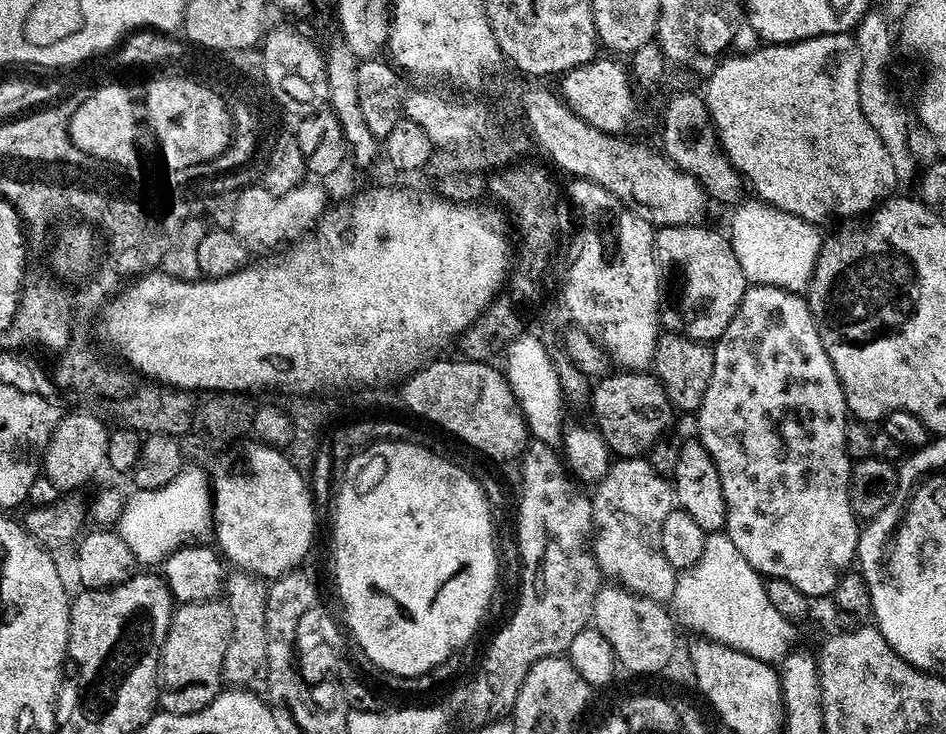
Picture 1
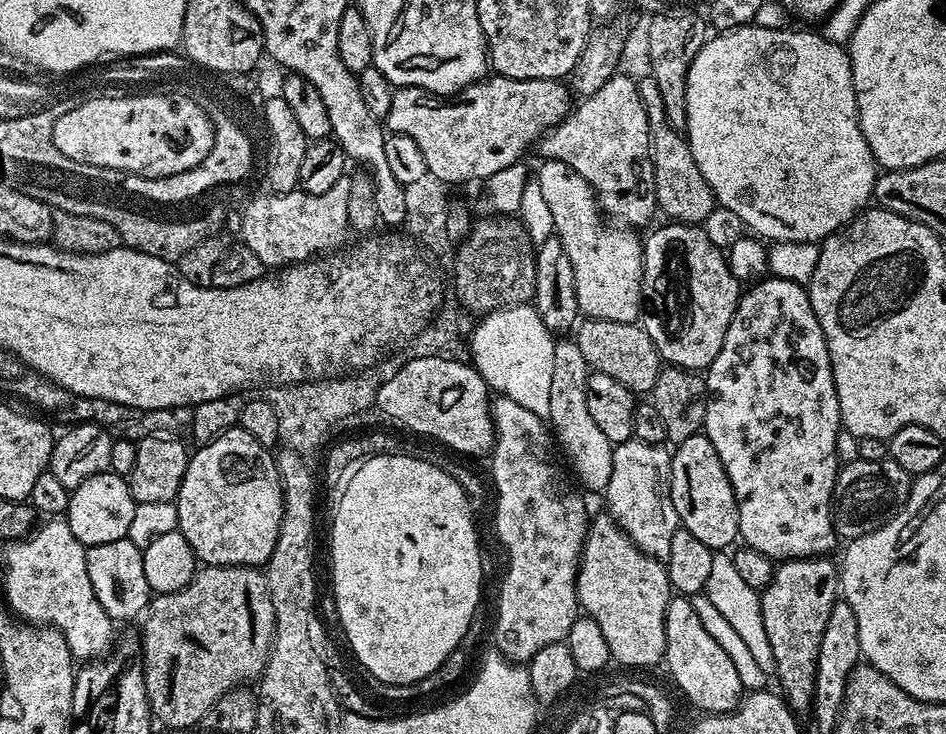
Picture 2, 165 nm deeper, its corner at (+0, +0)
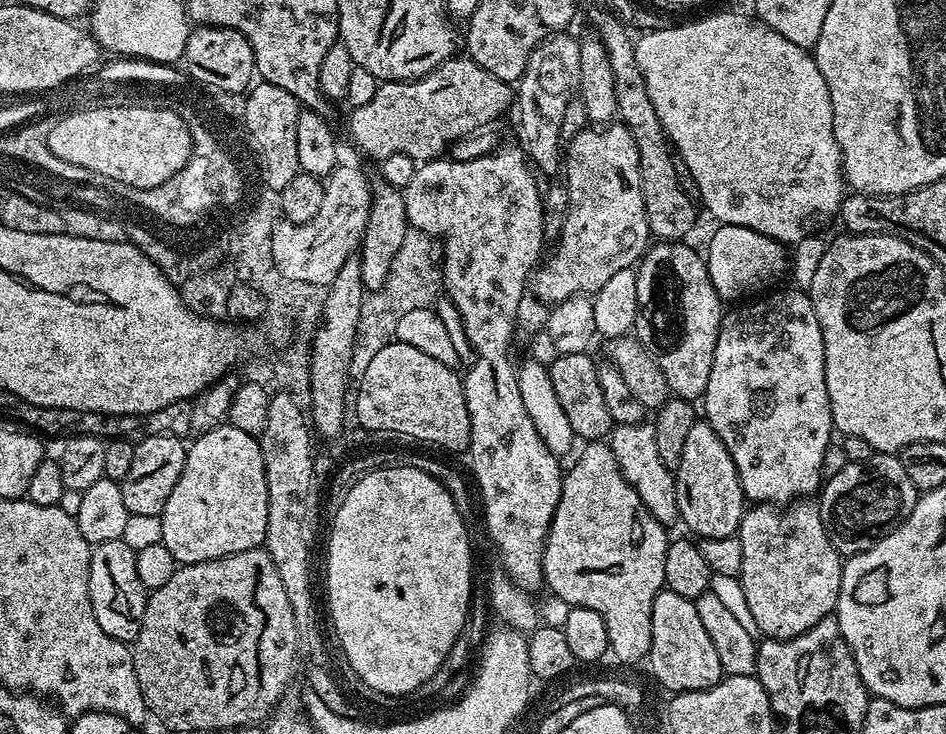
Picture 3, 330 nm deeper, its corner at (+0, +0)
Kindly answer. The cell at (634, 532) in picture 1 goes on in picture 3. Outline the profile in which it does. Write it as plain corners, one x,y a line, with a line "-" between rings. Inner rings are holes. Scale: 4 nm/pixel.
645,422
634,426
615,425
610,433
612,453
620,467
620,473
634,486
638,498
642,498
648,513
658,521
659,524
671,526
680,520
678,510
678,494
676,493
676,478
673,469
667,468
658,458
658,446
654,446
656,437
655,427

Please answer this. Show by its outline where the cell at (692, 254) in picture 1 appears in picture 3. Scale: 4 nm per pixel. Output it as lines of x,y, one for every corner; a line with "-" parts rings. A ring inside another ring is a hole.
656,242
645,251
635,271
637,316
634,335
648,347
648,353
656,359
662,374
666,374
669,393
689,402
699,401
706,390
706,382
710,382
710,366
714,362
714,346
718,342
722,319
722,301
710,282
705,257
701,253
699,256
688,242

